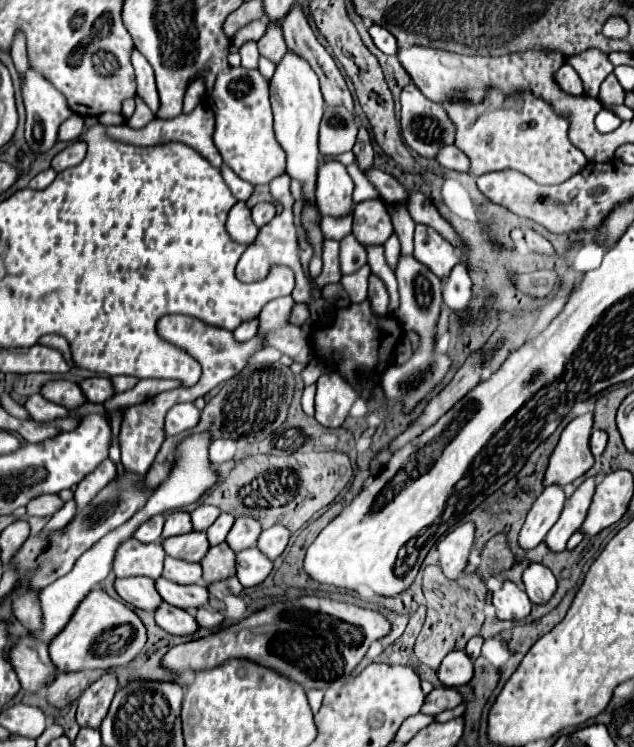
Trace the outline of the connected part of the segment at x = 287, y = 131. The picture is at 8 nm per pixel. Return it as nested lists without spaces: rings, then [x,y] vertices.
[[[286,54],[282,62],[276,66],[274,78],[270,82],[270,102],[272,102],[272,112],[274,112],[274,132],[278,144],[286,152],[286,174],[302,184],[302,198],[306,202],[306,208],[302,208],[302,228],[304,236],[314,248],[314,256],[308,264],[308,274],[310,278],[316,278],[322,272],[322,244],[324,244],[324,234],[320,230],[320,212],[316,208],[316,174],[318,174],[318,126],[322,120],[322,92],[318,86],[318,76],[312,72],[310,64],[302,60],[296,54]]]

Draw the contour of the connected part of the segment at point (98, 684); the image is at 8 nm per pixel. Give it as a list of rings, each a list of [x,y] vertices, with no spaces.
[[[106,672],[96,682],[92,682],[78,698],[78,712],[76,712],[78,724],[88,728],[98,728],[104,716],[108,714],[116,690],[118,690],[118,680],[114,672]]]

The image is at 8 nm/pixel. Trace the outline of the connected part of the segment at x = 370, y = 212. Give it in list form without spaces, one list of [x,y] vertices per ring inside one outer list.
[[[380,198],[364,200],[354,208],[354,228],[352,234],[362,246],[384,244],[392,234],[390,214]]]

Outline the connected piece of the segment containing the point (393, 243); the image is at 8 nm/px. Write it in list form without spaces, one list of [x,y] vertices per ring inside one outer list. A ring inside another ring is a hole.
[[[392,234],[392,240],[384,244],[384,250],[386,250],[388,266],[390,266],[392,270],[396,270],[396,264],[398,264],[398,260],[400,260],[400,242],[398,242],[398,238],[396,238],[394,234]]]

